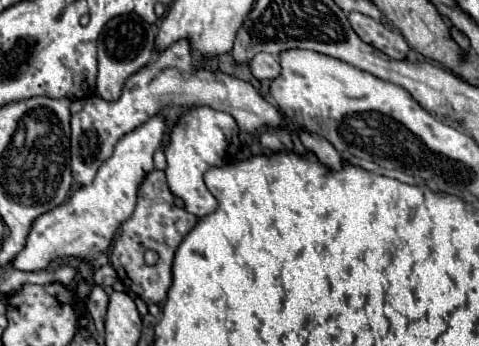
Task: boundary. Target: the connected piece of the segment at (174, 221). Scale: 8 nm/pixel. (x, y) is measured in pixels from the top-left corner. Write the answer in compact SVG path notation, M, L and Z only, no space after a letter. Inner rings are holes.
M153 169L151 173L145 175L145 181L141 181L137 189L137 205L127 219L115 241L113 241L113 251L111 251L111 265L117 271L117 277L125 283L127 289L131 289L135 295L139 295L147 305L159 305L167 297L167 289L171 285L171 261L175 255L177 245L181 239L193 229L197 223L197 217L187 213L185 209L177 207L173 201L173 195L167 187L165 173ZM145 249L157 249L159 251L159 263L153 267L147 267L143 263L143 253Z

